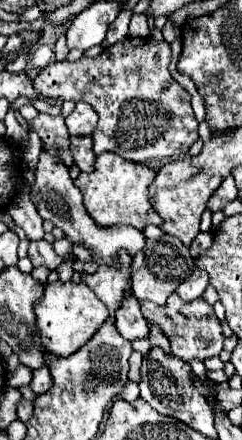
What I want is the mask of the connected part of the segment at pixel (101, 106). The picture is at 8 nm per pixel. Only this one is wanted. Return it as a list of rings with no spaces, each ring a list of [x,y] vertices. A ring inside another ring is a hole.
[[[125,38],[123,42],[105,48],[97,58],[81,58],[77,62],[51,62],[33,80],[33,88],[41,96],[61,100],[83,100],[93,106],[93,110],[99,114],[99,124],[91,134],[93,152],[97,156],[103,152],[115,152],[131,162],[181,158],[199,138],[199,124],[191,110],[191,94],[171,76],[169,64],[171,48],[167,42],[157,42],[155,38]]]

